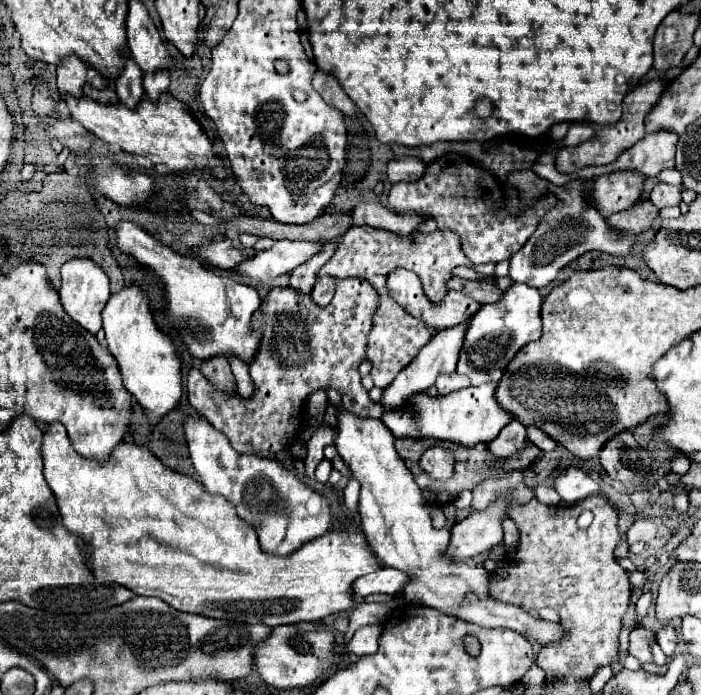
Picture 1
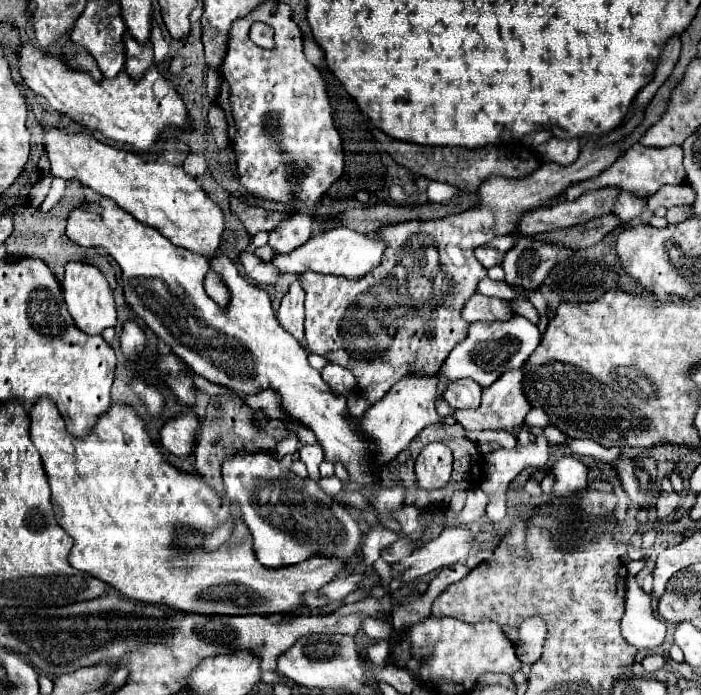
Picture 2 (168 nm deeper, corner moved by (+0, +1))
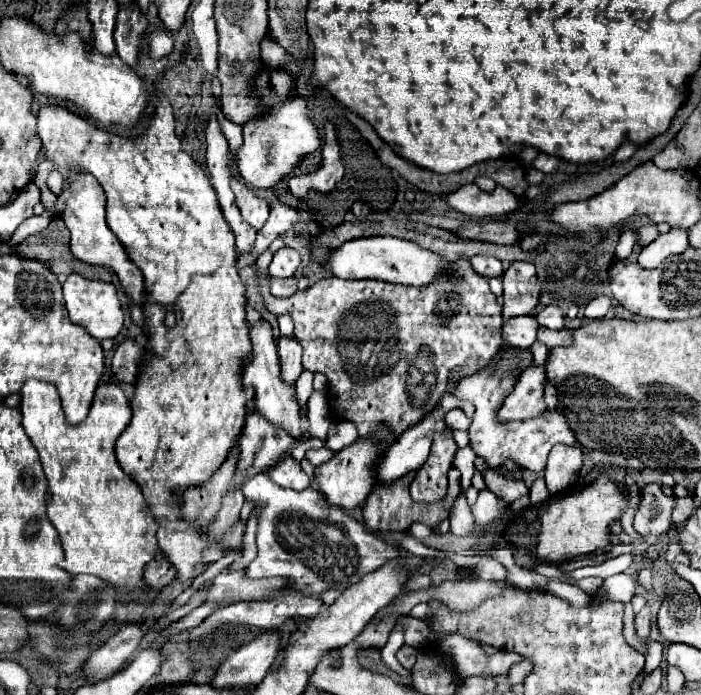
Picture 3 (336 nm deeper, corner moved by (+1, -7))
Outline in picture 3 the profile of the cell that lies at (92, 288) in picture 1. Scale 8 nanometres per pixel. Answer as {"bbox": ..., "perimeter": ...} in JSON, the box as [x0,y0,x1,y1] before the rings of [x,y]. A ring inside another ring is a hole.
{"bbox":[64,274,124,340],"perimeter":[[[70,274],[68,280],[64,282],[64,300],[66,300],[66,310],[70,314],[70,320],[74,324],[80,324],[88,330],[90,336],[96,340],[104,338],[116,338],[118,332],[122,330],[124,322],[124,312],[116,294],[116,286],[112,282],[102,282],[102,280],[86,280],[80,274]],[[82,292],[88,292],[82,296]]]}

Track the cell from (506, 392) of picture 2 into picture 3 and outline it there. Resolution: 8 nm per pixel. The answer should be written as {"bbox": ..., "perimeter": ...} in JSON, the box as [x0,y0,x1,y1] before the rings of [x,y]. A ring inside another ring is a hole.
{"bbox":[500,366,546,420],"perimeter":[[[528,366],[526,372],[522,372],[512,394],[500,408],[500,420],[528,420],[540,416],[546,410],[544,384],[544,366]]]}

